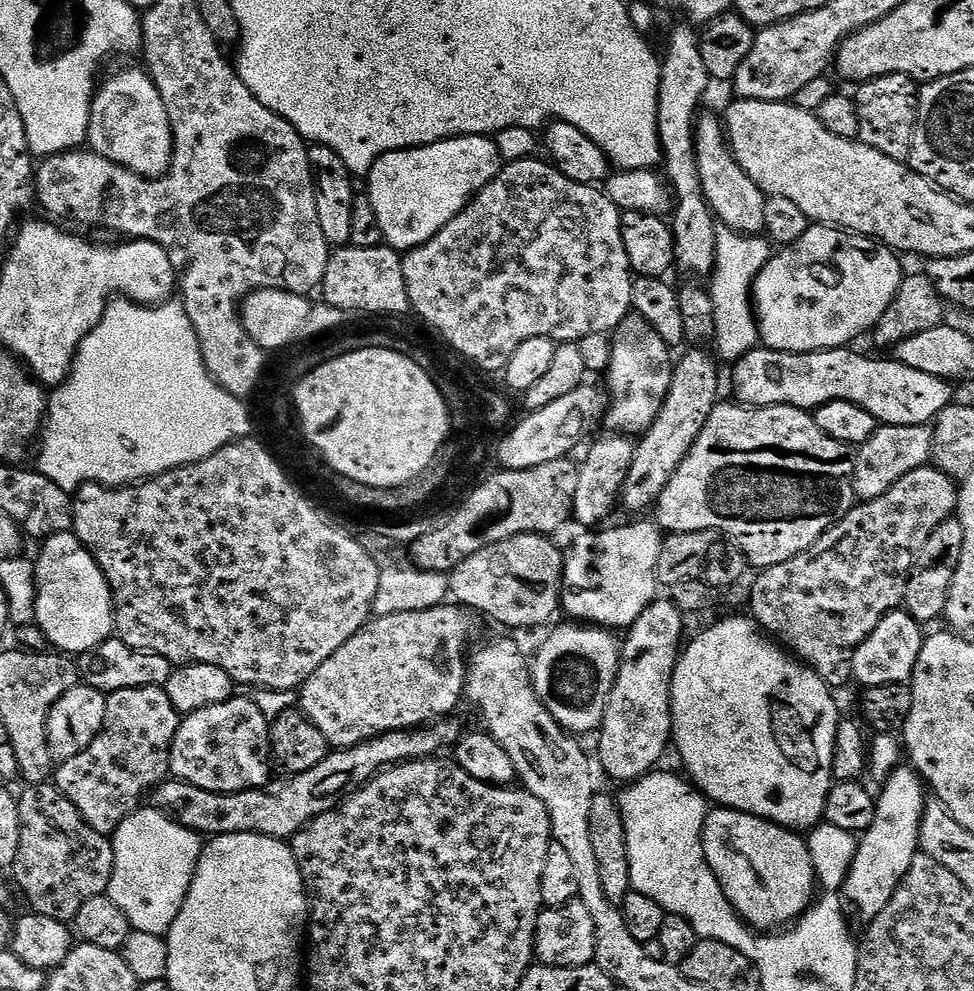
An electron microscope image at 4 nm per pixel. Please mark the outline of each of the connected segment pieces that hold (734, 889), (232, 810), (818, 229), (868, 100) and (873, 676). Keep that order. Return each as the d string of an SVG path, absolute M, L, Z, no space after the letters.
M716 806L709 811L704 823L702 842L706 862L718 878L722 894L726 894L730 906L749 928L780 930L780 927L783 929L799 920L812 907L818 892L814 862L810 858L807 839L793 829L783 828L780 824L771 824L769 820L764 820L761 816L751 816L749 812Z
M452 722L402 732L381 732L373 740L363 740L352 748L329 751L322 762L306 773L285 775L254 790L211 792L187 784L185 780L169 778L151 793L150 804L163 816L169 816L183 828L199 832L204 838L253 832L288 842L308 825L309 820L337 807L342 800L340 792L348 794L363 788L377 772L394 764L403 764L406 760L426 760L435 757L443 744L455 745L462 735L462 728L448 723Z
M813 223L805 232L805 234L788 247L781 247L779 251L769 260L768 265L756 276L756 285L752 288L752 298L754 301L754 311L756 314L756 327L760 329L759 343L765 349L772 349L780 352L821 352L822 350L830 350L834 347L833 341L828 340L828 328L832 332L836 332L840 328L840 324L844 324L848 320L848 311L857 312L856 324L860 328L864 328L868 324L867 312L873 312L873 317L879 318L882 314L886 314L886 310L890 306L892 296L890 288L888 292L888 276L899 277L901 257L896 252L888 248L882 243L877 243L870 237L860 236L858 233L844 231L838 227L828 227L827 224Z
M902 74L879 76L859 85L860 93L854 96L858 116L858 140L873 147L888 158L907 162L914 146L914 130L920 105L920 88L917 81Z
M897 610L886 614L878 626L874 626L874 634L858 646L852 659L852 680L864 688L874 686L890 686L891 684L908 684L914 674L914 666L918 662L918 654L926 639L922 624L915 620L907 610Z

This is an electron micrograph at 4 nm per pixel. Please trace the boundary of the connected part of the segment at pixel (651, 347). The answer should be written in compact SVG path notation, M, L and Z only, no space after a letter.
M635 314L628 317L611 333L612 349L608 352L608 388L606 387L606 424L616 434L643 434L658 418L658 410L666 402L666 394L670 390L674 356L671 356L670 346L658 338L658 333L646 318Z

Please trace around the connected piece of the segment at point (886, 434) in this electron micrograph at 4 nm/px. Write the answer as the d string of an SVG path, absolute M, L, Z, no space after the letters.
M885 424L877 427L876 433L865 444L859 445L855 453L856 465L852 485L857 501L873 500L890 490L906 474L925 467L932 458L932 429L927 424L918 426L894 426Z

